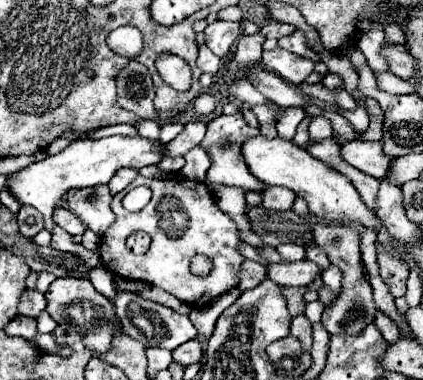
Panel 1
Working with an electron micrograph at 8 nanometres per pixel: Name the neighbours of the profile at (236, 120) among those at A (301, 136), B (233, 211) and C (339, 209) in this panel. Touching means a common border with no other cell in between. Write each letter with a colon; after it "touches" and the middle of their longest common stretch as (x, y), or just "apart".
A: apart
B: touches (228, 185)
C: touches (246, 163)

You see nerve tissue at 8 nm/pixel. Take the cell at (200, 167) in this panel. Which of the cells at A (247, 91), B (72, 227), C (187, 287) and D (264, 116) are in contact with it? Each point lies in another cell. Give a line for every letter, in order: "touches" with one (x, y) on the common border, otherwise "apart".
A: apart
B: apart
C: touches (190, 178)
D: apart

